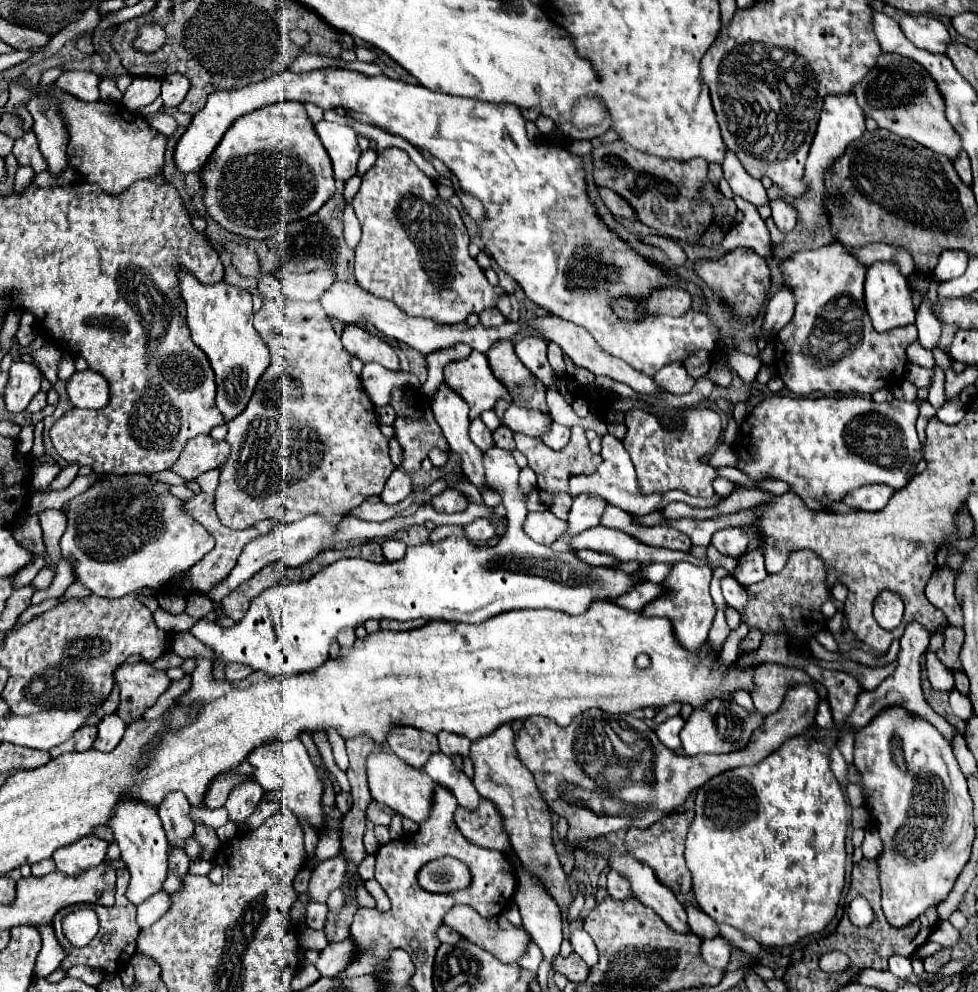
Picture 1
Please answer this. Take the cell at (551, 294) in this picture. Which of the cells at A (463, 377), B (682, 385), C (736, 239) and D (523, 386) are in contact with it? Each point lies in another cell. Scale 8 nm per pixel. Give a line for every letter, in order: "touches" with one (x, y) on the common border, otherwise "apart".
A: apart
B: touches (664, 366)
C: apart
D: apart

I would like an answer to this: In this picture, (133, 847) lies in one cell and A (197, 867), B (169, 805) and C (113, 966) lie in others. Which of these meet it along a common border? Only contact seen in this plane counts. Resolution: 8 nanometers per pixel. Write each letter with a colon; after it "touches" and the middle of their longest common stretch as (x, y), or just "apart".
A: apart
B: touches (163, 828)
C: touches (126, 888)

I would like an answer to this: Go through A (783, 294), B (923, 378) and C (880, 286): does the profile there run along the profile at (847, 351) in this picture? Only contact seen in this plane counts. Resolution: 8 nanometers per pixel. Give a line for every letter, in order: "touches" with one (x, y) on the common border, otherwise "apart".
A: touches (793, 308)
B: touches (905, 370)
C: touches (868, 313)

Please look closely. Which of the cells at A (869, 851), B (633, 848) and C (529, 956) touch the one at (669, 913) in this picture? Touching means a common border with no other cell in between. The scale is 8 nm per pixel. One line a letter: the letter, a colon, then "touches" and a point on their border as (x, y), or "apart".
A: apart
B: touches (652, 872)
C: apart

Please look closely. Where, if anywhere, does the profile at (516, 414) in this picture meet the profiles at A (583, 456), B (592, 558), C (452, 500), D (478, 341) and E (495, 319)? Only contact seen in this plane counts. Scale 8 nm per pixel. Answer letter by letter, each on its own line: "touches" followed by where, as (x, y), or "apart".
A: touches (528, 435)
B: apart
C: apart
D: apart
E: apart

